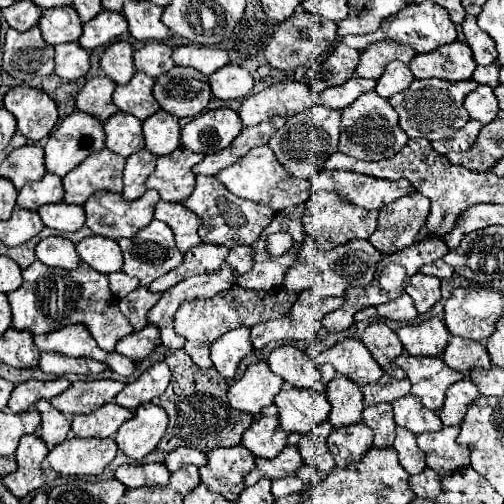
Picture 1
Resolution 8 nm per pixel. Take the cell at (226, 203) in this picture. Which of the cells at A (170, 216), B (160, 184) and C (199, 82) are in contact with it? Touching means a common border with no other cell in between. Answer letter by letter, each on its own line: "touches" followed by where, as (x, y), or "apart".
A: touches (199, 218)
B: touches (191, 191)
C: apart

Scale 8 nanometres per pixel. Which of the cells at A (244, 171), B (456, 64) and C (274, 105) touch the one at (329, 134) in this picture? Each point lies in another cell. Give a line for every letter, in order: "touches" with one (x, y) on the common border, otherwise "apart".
A: touches (283, 164)
B: apart
C: touches (301, 112)

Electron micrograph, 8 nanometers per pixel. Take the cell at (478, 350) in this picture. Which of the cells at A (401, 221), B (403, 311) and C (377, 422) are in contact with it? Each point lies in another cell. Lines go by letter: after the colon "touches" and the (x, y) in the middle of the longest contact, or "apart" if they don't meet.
A: apart
B: apart
C: apart

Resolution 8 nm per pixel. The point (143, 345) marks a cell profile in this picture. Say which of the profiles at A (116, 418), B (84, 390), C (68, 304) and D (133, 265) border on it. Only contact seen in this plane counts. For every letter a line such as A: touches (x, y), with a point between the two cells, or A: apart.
A: apart
B: apart
C: touches (122, 338)
D: apart

